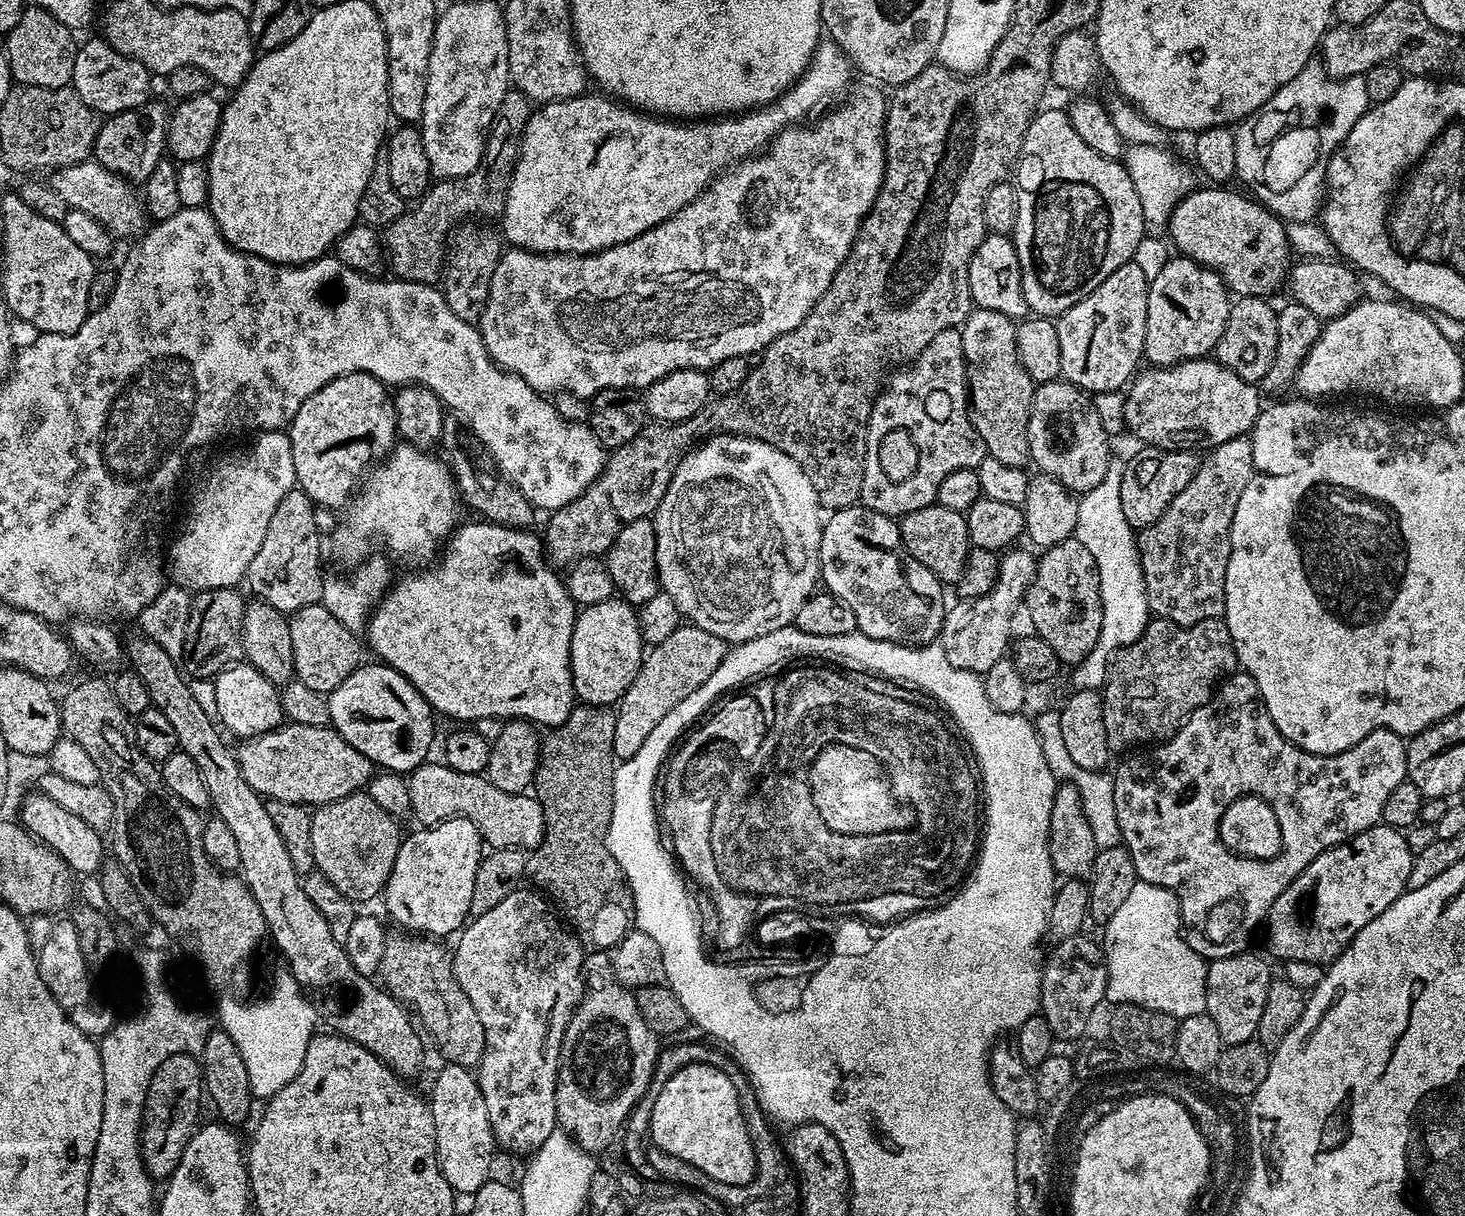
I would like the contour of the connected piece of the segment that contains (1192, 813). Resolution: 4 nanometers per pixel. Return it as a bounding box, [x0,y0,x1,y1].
[1112,670,1408,962]

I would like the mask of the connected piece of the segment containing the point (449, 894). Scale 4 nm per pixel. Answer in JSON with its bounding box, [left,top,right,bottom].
[382,818,482,938]

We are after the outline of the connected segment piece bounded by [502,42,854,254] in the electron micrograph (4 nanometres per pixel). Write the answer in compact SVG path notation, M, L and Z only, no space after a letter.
M821 42L816 45L816 52L812 56L812 61L808 63L808 69L777 100L764 105L762 108L753 108L739 114L728 114L723 118L704 118L699 122L677 122L672 118L657 118L655 115L639 111L623 102L617 102L607 94L599 94L600 96L581 94L575 96L573 100L555 100L553 104L537 107L533 111L530 122L524 131L524 140L520 144L520 157L514 166L510 190L504 203L504 215L502 217L502 223L504 223L503 239L511 247L524 248L528 252L543 252L545 254L591 254L613 248L615 244L630 242L634 238L641 236L646 230L650 230L654 226L666 222L674 214L678 214L678 210L682 210L691 200L702 195L709 183L715 180L729 166L739 164L740 161L747 160L763 152L776 139L779 132L807 121L813 114L823 113L829 105L839 101L849 87L847 84L851 76L854 76L853 65L840 47L831 42Z

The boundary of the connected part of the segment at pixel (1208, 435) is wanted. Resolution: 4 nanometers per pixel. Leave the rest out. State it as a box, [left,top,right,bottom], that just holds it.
[1124,358,1261,450]

